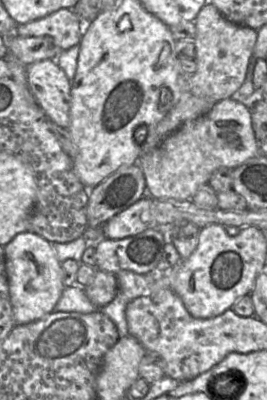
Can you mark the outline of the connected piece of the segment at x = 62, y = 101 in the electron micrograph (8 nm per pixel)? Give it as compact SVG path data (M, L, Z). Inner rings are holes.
M56 60L26 67L27 85L46 117L62 128L70 124L71 81Z

